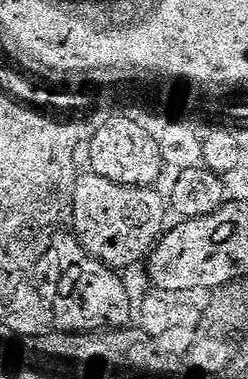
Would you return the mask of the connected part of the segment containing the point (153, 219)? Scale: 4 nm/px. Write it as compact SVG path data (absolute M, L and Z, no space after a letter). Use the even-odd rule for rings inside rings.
M85 172L79 181L80 186L77 188L77 196L82 199L84 204L79 211L81 223L76 226L75 233L79 240L85 241L84 252L90 255L95 254L99 259L108 262L109 253L101 248L104 245L110 245L113 249L126 249L126 253L121 257L123 268L129 269L142 260L141 265L167 232L166 226L161 226L161 221L165 221L169 217L169 205L165 202L164 195L157 187L125 186L100 172L92 173ZM137 205L145 205L145 210L140 213ZM140 217L145 222L137 221ZM137 241L142 241L146 246L137 245Z

